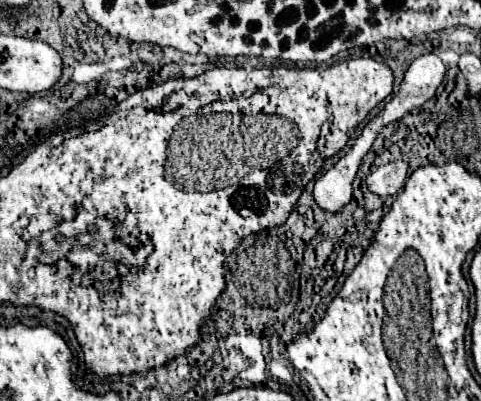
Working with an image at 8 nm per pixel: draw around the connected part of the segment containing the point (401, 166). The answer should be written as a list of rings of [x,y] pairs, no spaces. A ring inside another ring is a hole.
[[[392,161],[392,163],[386,163],[386,165],[378,167],[376,171],[372,171],[366,177],[366,185],[372,193],[376,193],[380,197],[390,197],[390,195],[396,195],[404,187],[406,175],[408,175],[408,163]]]

